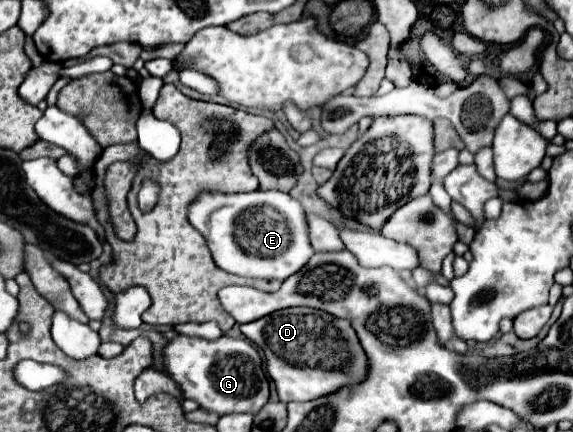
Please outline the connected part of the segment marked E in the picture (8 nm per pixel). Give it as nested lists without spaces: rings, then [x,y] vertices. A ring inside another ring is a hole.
[[[203,190],[203,194],[189,204],[189,222],[207,240],[215,264],[237,276],[277,278],[283,282],[301,270],[313,256],[305,210],[285,192],[255,190],[225,194]]]

